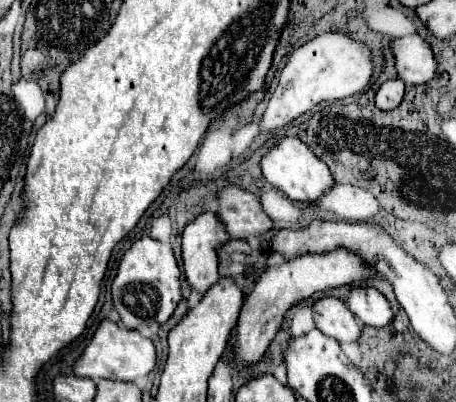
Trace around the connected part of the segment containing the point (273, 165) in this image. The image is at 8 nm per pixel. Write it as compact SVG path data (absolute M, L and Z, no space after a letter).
M285 136L285 138L281 138L261 158L261 170L263 170L265 180L271 186L279 188L291 200L299 200L299 202L313 202L313 200L317 200L333 184L333 178L329 174L329 168L297 136Z

